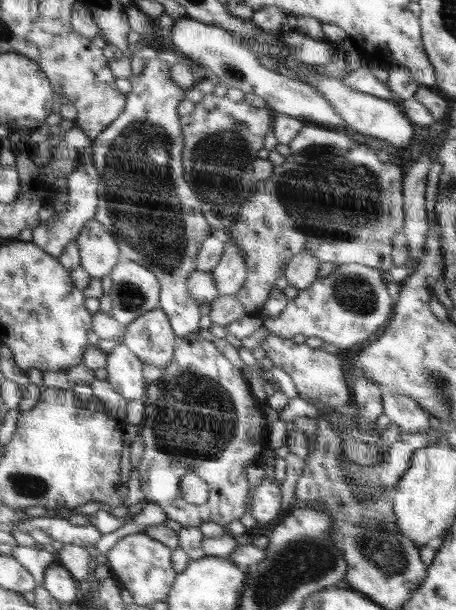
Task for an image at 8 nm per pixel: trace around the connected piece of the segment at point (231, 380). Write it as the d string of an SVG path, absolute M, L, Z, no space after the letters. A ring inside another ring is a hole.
M190 333L177 340L178 343L175 345L172 360L163 369L162 376L154 382L147 385L147 391L145 392L144 402L145 402L145 412L144 421L138 429L135 431L139 436L142 437L144 443L144 452L140 463L138 464L138 478L140 478L140 490L144 492L145 499L148 502L152 502L161 506L166 513L167 518L170 520L176 520L180 522L182 526L196 526L199 527L205 522L217 522L218 524L226 526L229 522L234 522L234 520L240 520L242 515L248 511L247 501L249 499L249 494L251 485L248 482L247 474L245 469L252 466L252 463L256 458L260 458L268 448L267 440L267 430L266 430L266 420L263 416L263 410L258 404L258 400L255 399L254 395L249 391L247 382L244 380L240 369L238 369L231 361L229 361L222 353L220 353L214 343L210 340L203 339L196 333ZM193 473L199 478L202 478L209 488L209 499L202 503L201 505L193 505L187 503L182 498L182 492L179 488L179 482L184 477L184 474Z

